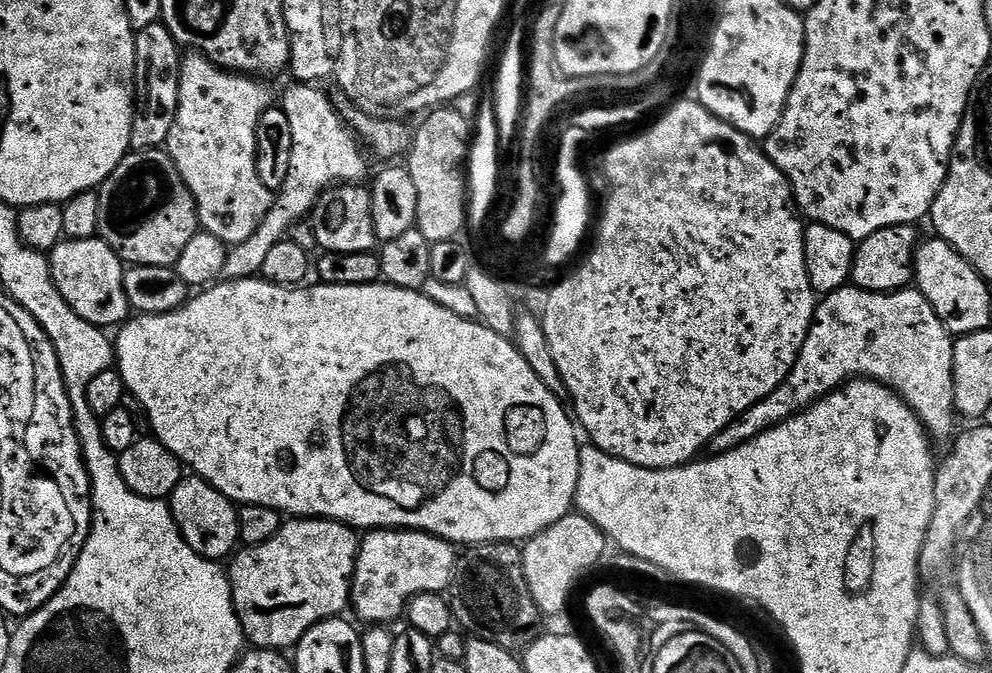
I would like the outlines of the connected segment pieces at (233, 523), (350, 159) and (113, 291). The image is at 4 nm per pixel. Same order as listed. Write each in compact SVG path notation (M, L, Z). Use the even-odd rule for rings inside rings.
M185 475L171 494L170 507L182 538L186 538L190 550L202 554L202 558L224 562L237 551L240 544L237 505L201 476Z
M296 82L293 85L293 88L285 90L282 101L286 118L290 118L290 134L294 141L294 146L290 146L290 171L286 174L286 182L282 182L280 189L273 195L272 209L266 218L262 218L262 226L258 226L258 230L254 230L246 242L229 247L224 280L259 277L262 262L266 262L270 250L274 250L274 246L278 246L278 242L289 235L295 224L301 223L311 213L323 192L333 186L355 184L363 181L364 175L369 175L369 157L361 141L345 124L335 103L331 99L328 101L327 94L320 89L323 87L308 82Z
M64 238L50 252L50 263L52 281L58 286L58 294L66 298L74 314L105 330L115 329L129 319L130 307L124 289L126 265L104 240Z

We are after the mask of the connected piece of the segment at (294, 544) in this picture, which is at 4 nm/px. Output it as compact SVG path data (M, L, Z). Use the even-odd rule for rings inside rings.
M292 518L281 523L278 534L274 534L270 542L241 547L231 557L226 571L232 587L234 610L238 614L245 641L257 648L292 650L306 630L314 627L319 620L339 617L343 613L340 611L349 607L352 598L352 575L360 541L357 529L336 520Z

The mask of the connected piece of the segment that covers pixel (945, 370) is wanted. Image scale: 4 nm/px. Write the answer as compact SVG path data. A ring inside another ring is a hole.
M845 286L836 292L829 292L817 303L812 328L806 334L806 342L802 342L802 350L794 362L792 373L770 395L750 406L750 410L734 418L734 422L730 422L726 430L719 432L712 439L711 451L716 454L729 452L750 442L758 434L804 411L853 378L867 378L885 384L912 407L914 414L923 422L927 435L933 441L951 441L958 432L958 427L956 428L958 413L954 402L953 343L952 333L946 330L946 326L930 306L930 302L919 290L867 292L855 286Z

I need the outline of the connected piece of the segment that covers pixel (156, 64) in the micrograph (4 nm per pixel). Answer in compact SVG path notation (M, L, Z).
M163 22L139 29L134 42L136 67L136 109L130 130L131 151L151 152L165 147L170 138L170 126L178 114L180 101L180 65L182 47Z

